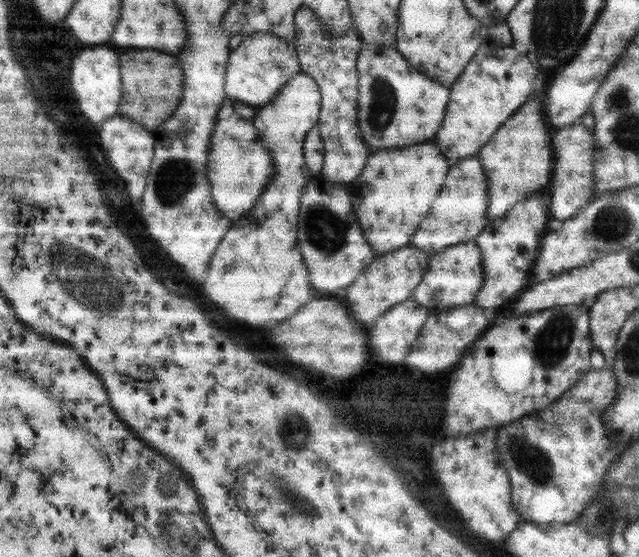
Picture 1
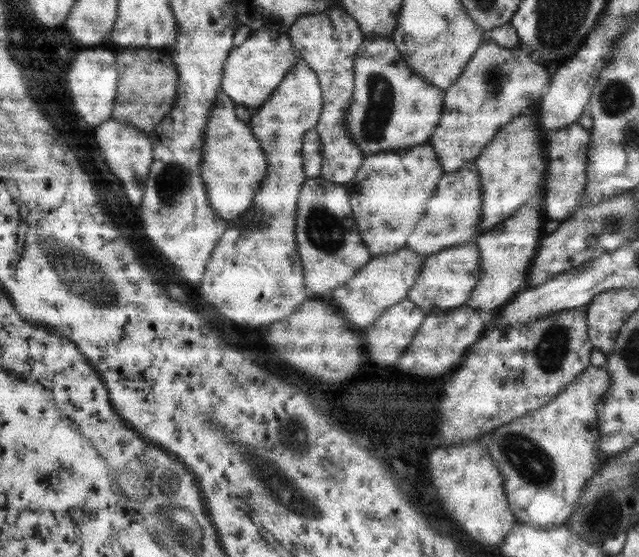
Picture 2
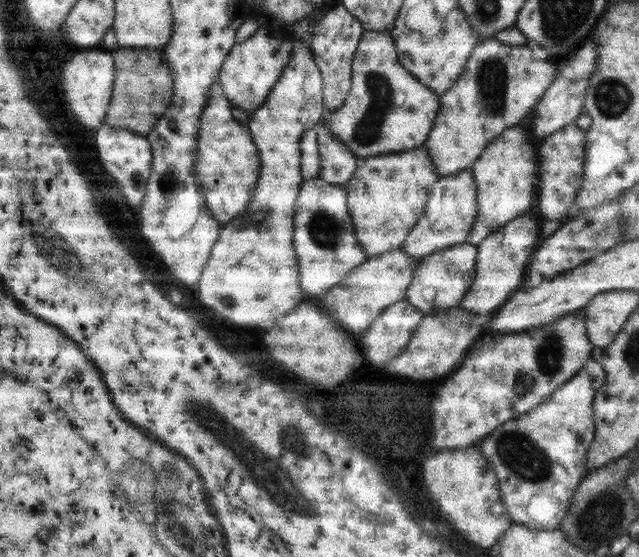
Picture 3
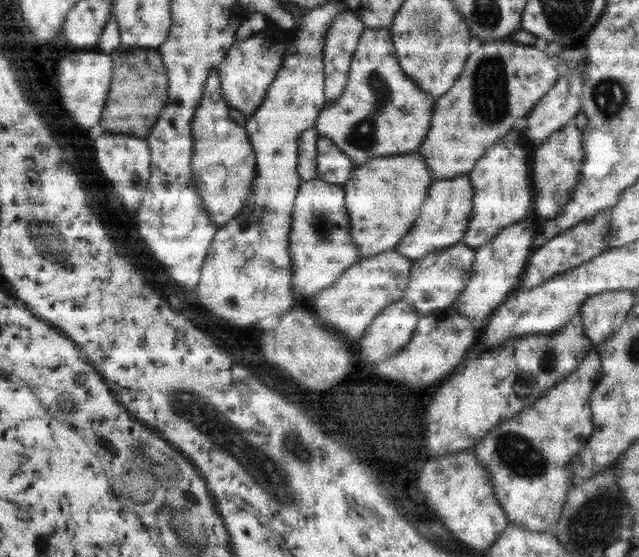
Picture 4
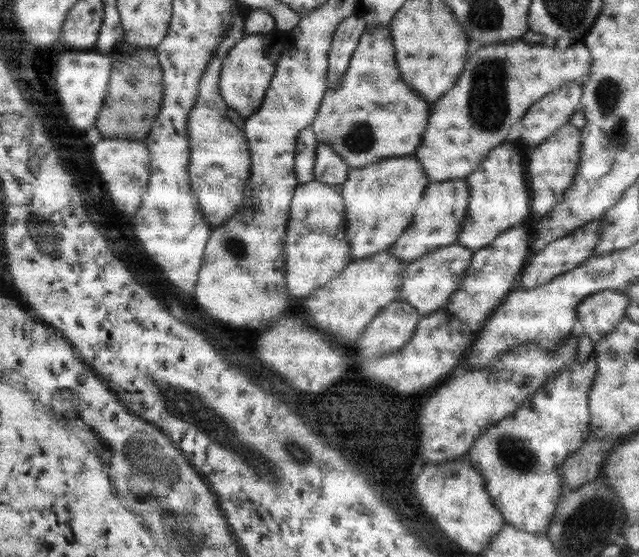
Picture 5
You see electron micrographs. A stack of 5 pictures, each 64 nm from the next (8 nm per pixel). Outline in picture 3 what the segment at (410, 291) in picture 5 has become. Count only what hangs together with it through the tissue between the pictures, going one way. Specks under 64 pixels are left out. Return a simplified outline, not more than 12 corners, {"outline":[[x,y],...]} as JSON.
{"outline":[[465,241],[416,259],[404,301],[457,307],[473,282]]}

